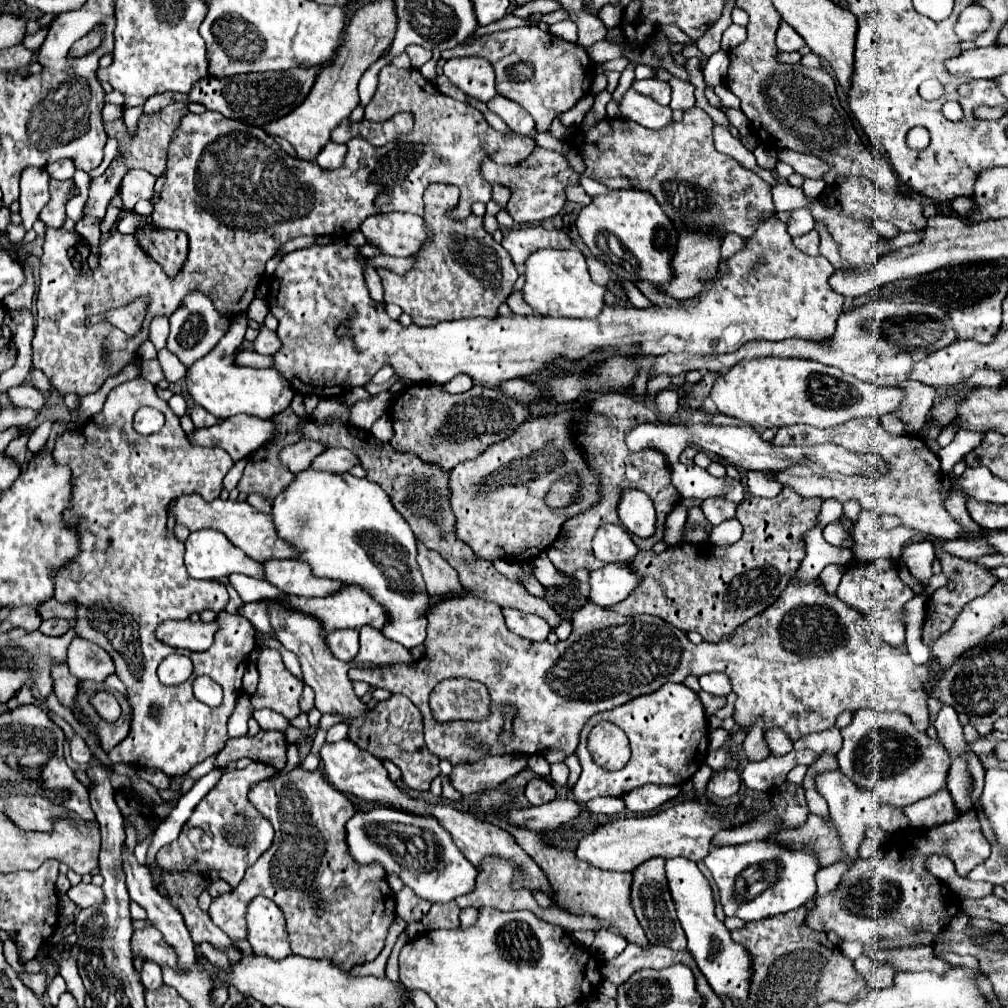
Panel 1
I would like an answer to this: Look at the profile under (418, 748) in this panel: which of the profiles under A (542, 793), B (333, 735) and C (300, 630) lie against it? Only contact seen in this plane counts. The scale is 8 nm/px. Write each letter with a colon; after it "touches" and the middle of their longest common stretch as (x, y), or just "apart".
A: apart
B: touches (348, 730)
C: touches (361, 720)

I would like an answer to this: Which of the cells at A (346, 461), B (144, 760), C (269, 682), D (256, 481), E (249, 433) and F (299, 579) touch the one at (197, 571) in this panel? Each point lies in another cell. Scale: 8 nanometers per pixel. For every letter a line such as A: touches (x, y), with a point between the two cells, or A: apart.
A: apart
B: touches (194, 577)
C: apart
D: apart
E: apart
F: touches (262, 570)

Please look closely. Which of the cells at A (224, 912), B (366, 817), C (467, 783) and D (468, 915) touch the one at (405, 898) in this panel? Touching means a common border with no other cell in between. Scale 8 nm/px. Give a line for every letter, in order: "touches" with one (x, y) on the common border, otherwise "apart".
A: touches (395, 904)
B: touches (417, 895)
C: apart
D: apart

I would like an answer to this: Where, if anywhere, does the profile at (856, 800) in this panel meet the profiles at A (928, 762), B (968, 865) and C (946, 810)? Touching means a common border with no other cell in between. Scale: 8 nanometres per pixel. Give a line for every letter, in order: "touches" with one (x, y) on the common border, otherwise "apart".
A: touches (868, 791)
B: touches (898, 830)
C: touches (906, 817)

